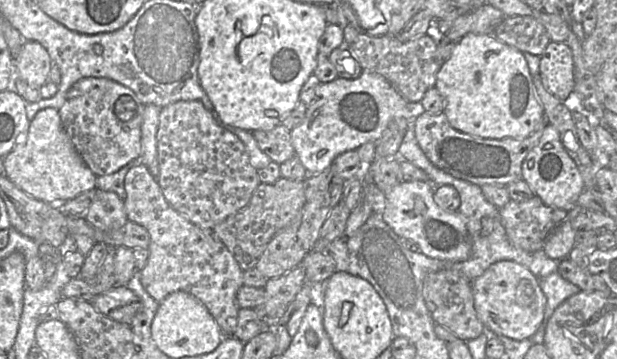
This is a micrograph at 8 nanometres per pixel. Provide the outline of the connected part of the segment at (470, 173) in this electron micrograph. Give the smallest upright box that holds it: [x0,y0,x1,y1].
[414,112,548,185]

